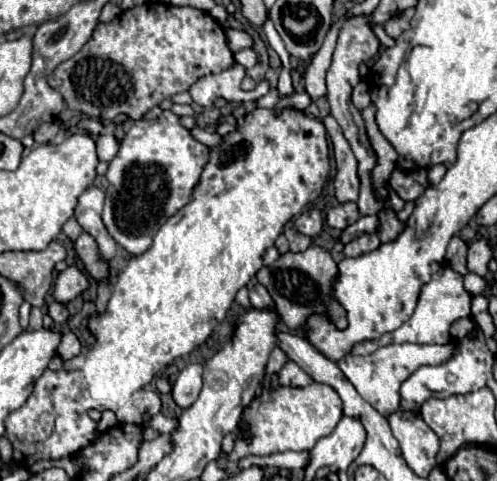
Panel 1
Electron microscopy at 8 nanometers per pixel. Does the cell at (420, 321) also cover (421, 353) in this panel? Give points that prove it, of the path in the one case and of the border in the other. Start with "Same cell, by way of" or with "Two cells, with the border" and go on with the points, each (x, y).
Two cells, with the border (367, 356), (376, 352), (377, 348), (380, 348), (381, 345), (386, 344), (388, 346), (393, 343), (445, 345), (453, 342)

